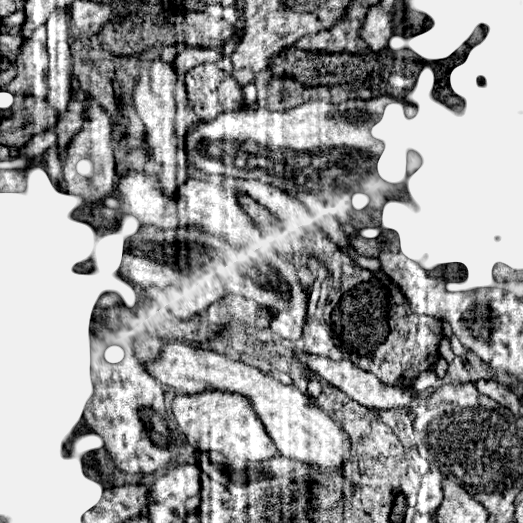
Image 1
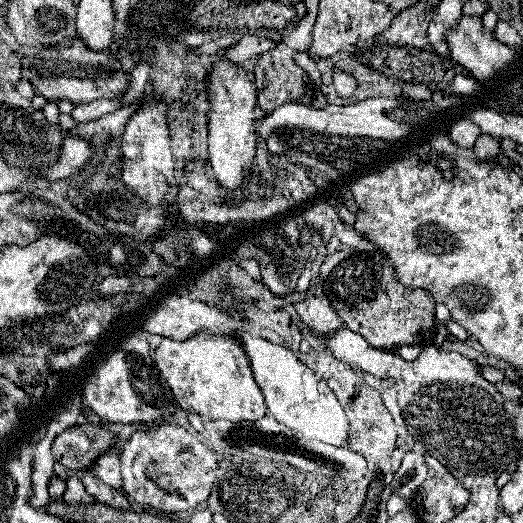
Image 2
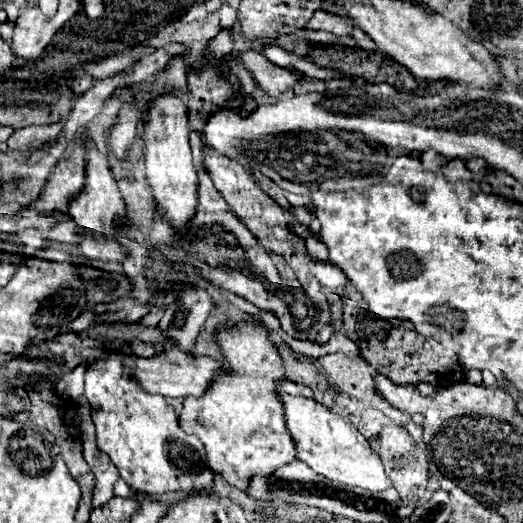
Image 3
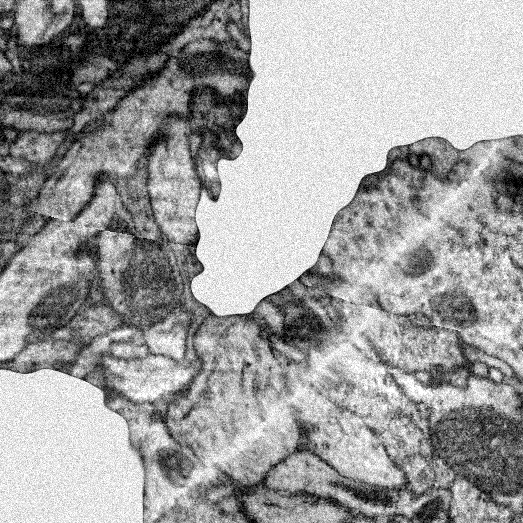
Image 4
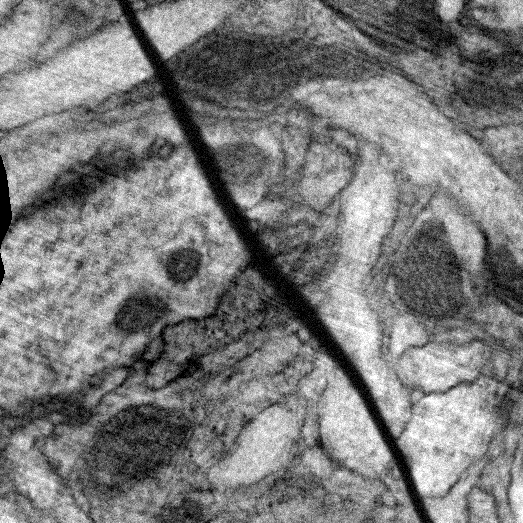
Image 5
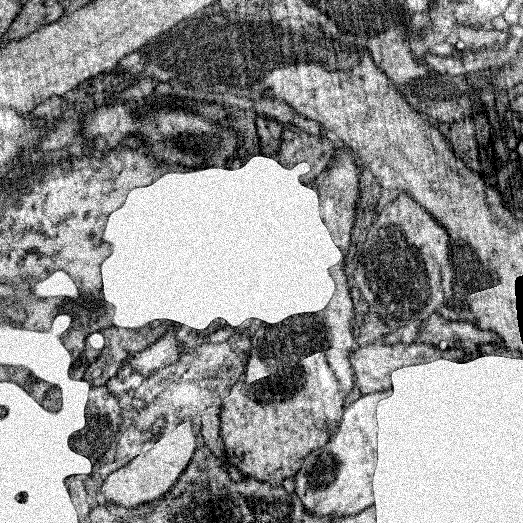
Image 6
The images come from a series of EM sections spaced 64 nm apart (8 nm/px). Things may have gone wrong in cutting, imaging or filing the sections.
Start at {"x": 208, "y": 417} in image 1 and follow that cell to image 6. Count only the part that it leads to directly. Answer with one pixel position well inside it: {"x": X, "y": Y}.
{"x": 279, "y": 400}

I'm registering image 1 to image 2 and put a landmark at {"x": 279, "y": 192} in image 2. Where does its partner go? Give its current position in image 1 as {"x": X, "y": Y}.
{"x": 229, "y": 211}

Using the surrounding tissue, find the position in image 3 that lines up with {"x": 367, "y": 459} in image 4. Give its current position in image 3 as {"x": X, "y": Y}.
{"x": 365, "y": 466}

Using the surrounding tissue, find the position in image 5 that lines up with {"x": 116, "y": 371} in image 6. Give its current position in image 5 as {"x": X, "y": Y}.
{"x": 181, "y": 370}

